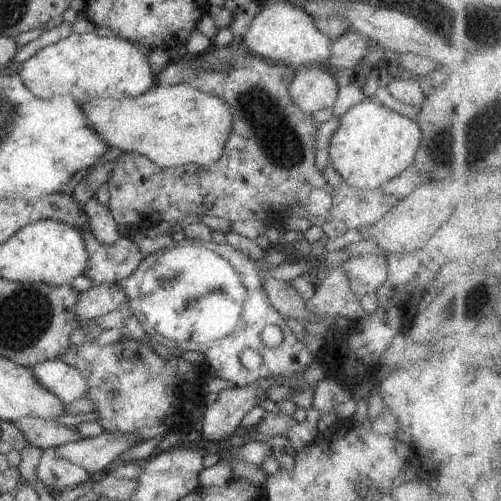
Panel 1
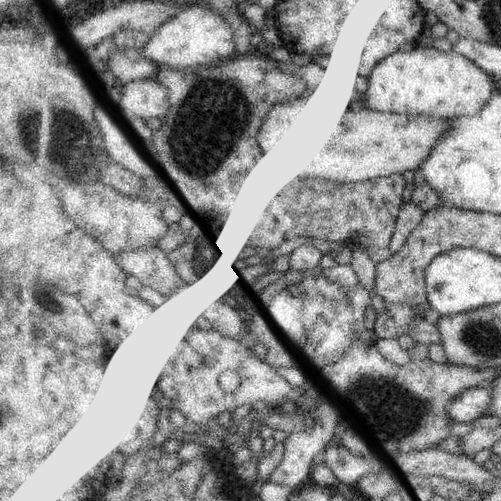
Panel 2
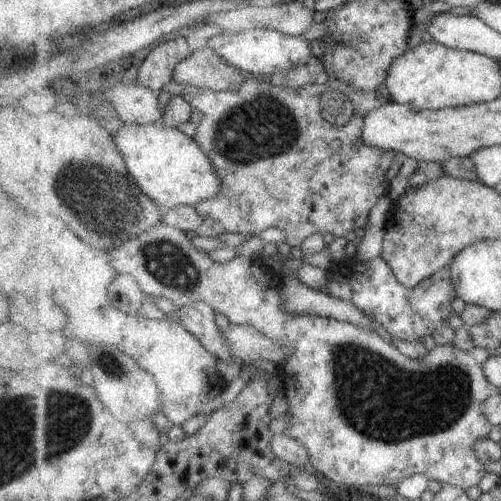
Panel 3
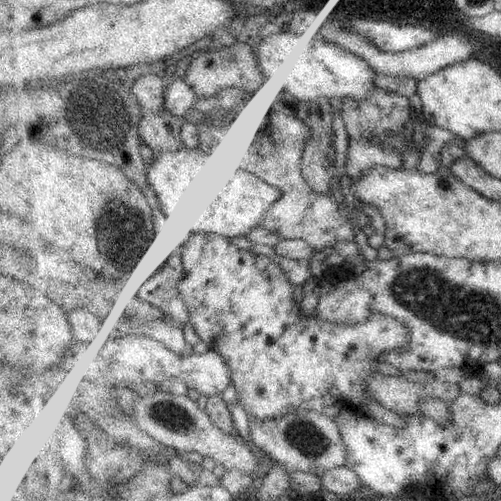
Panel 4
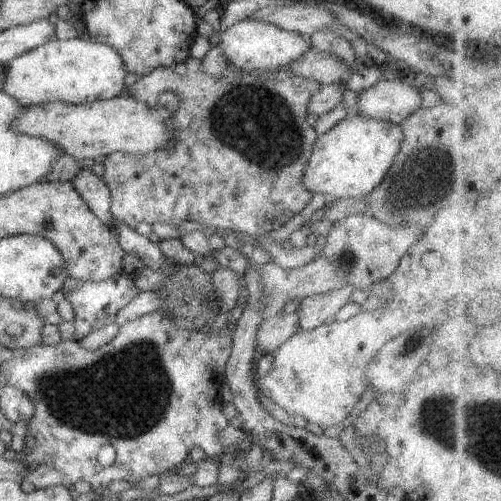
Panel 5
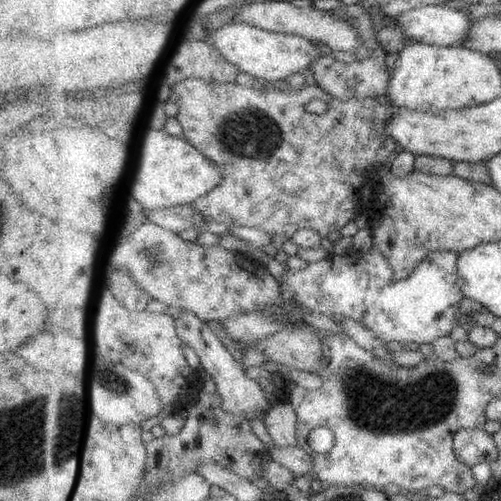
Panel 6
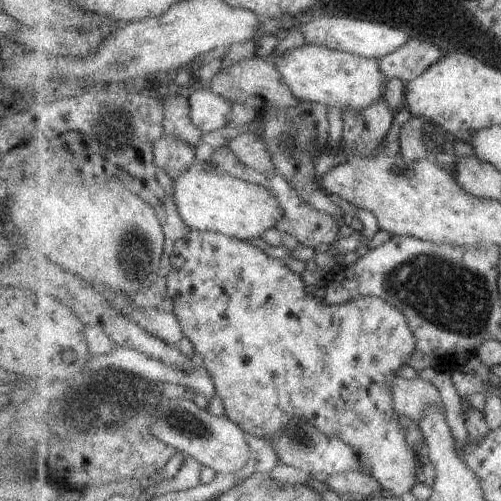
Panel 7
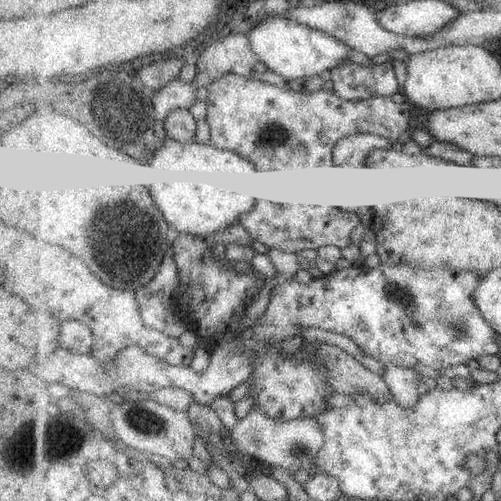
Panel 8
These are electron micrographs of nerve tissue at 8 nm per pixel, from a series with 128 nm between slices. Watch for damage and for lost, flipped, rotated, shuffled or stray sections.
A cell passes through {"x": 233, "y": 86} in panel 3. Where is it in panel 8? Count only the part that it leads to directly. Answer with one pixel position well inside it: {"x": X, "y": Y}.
{"x": 234, "y": 54}

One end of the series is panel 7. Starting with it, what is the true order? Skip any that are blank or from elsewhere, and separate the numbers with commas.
7, 4, 8, 6, 3, 5, 2, 1

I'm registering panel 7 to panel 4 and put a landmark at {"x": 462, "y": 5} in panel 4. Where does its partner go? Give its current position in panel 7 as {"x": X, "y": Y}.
{"x": 453, "y": 0}

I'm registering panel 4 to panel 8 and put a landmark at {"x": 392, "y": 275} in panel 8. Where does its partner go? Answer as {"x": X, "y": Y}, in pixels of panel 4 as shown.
{"x": 408, "y": 270}

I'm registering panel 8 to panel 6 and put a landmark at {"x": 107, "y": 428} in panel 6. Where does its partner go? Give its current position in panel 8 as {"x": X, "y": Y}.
{"x": 121, "y": 451}

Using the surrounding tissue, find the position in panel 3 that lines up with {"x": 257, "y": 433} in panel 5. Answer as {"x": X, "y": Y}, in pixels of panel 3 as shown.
{"x": 243, "y": 433}

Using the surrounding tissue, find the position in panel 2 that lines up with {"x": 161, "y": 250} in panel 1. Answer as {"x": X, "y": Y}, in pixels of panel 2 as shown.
{"x": 343, "y": 269}

